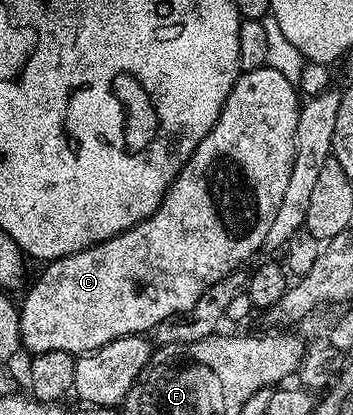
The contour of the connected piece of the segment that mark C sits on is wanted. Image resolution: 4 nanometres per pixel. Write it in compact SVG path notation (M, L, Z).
M268 66L264 68L260 68L259 70L251 70L250 72L242 72L240 76L238 76L237 81L235 82L235 86L231 90L231 94L227 94L227 102L225 103L225 109L219 114L219 118L215 122L215 126L208 134L203 138L203 142L199 142L199 146L194 150L192 154L189 156L189 161L185 163L185 165L179 170L179 174L173 180L173 183L170 184L169 189L167 190L167 194L163 198L163 202L159 205L156 210L149 215L143 222L139 222L135 225L134 228L128 228L125 232L121 232L115 238L111 238L107 242L99 242L95 246L91 246L87 250L79 250L75 254L67 254L63 258L59 258L58 260L48 261L44 265L45 268L41 272L41 277L38 278L37 281L34 282L33 285L29 288L29 293L25 296L25 301L20 301L19 311L21 317L19 318L19 330L21 331L21 347L29 354L36 354L38 352L50 352L51 350L63 350L64 352L71 352L74 354L84 354L86 352L94 352L95 350L99 350L103 346L107 346L111 342L115 342L119 338L123 338L124 336L139 336L142 334L152 333L153 329L157 327L159 322L163 322L164 320L170 320L173 316L179 316L186 312L193 311L195 305L199 302L199 298L206 292L215 282L219 282L226 276L227 274L231 274L232 272L238 271L242 267L241 263L244 260L249 260L253 255L256 254L257 251L262 251L265 248L265 239L267 238L267 230L271 230L271 222L275 222L275 214L279 211L279 202L283 202L283 194L287 190L287 181L291 179L291 166L295 162L295 130L299 126L299 114L301 113L302 101L300 99L297 100L297 96L299 97L298 89L295 87L295 84L289 81L287 78L283 76L283 74L279 74L278 70L271 69Z

